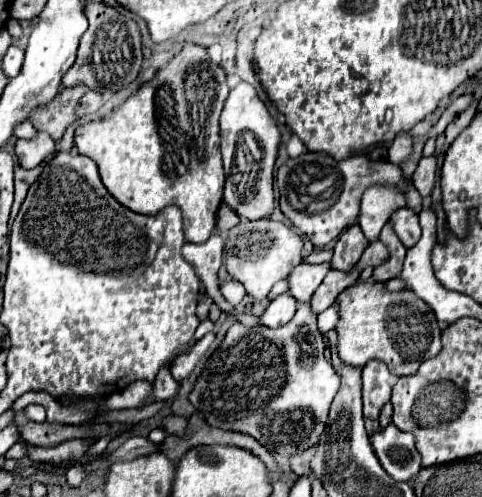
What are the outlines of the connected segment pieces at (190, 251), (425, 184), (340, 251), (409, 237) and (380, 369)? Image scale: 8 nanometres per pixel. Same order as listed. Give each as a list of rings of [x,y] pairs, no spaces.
[[[213,233],[205,243],[185,243],[181,255],[187,257],[187,261],[193,265],[199,281],[203,283],[214,303],[222,311],[231,312],[232,305],[220,294],[217,283],[217,271],[223,263],[223,245],[223,237],[219,233]]]
[[[423,157],[413,173],[413,185],[421,193],[421,197],[429,197],[435,187],[435,171],[437,171],[437,159],[435,157]]]
[[[351,225],[345,233],[339,235],[339,239],[335,243],[335,255],[331,259],[331,269],[345,271],[345,273],[351,271],[357,265],[357,261],[363,255],[367,245],[369,245],[369,241],[363,235],[361,227]]]
[[[403,207],[403,209],[397,209],[393,215],[393,229],[395,233],[399,235],[401,243],[405,245],[405,249],[417,245],[417,241],[421,239],[421,227],[419,227],[419,217],[409,209],[409,207]]]
[[[369,361],[363,367],[363,415],[377,419],[381,407],[391,397],[393,375],[381,361]]]

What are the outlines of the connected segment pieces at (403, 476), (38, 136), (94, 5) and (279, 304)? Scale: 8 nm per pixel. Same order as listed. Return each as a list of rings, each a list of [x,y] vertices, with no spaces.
[[[393,423],[373,433],[371,445],[379,463],[395,481],[411,481],[421,471],[419,451],[415,449],[413,437],[399,431]]]
[[[37,131],[31,139],[17,139],[15,155],[21,167],[35,169],[43,159],[55,155],[55,141],[47,133]]]
[[[85,1],[85,7],[83,7],[87,19],[89,19],[89,29],[85,31],[85,35],[81,37],[81,43],[79,45],[93,45],[95,43],[95,33],[99,27],[103,27],[105,23],[111,23],[111,21],[117,21],[121,15],[105,5],[105,3],[99,3],[99,1]]]
[[[283,293],[269,303],[269,307],[265,309],[259,321],[265,327],[281,327],[287,321],[291,321],[291,317],[295,315],[295,309],[297,309],[297,301],[289,293]]]

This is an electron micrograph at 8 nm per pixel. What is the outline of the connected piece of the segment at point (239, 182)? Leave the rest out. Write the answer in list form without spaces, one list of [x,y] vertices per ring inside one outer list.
[[[239,83],[231,89],[221,113],[221,153],[225,167],[223,203],[241,219],[257,221],[273,213],[273,165],[279,149],[279,129],[269,115],[265,103],[249,83]]]

